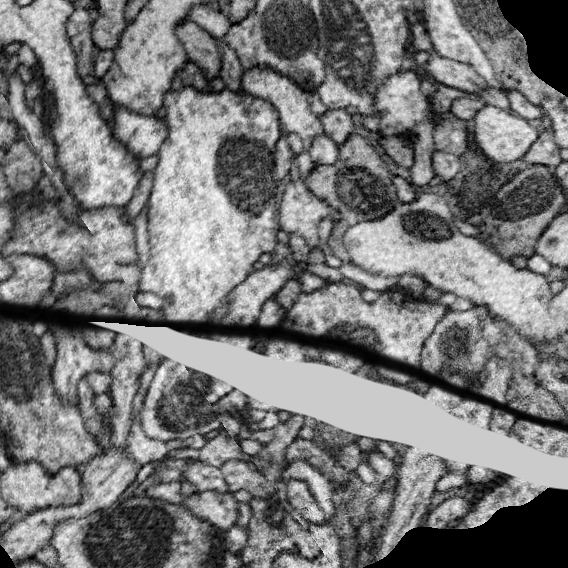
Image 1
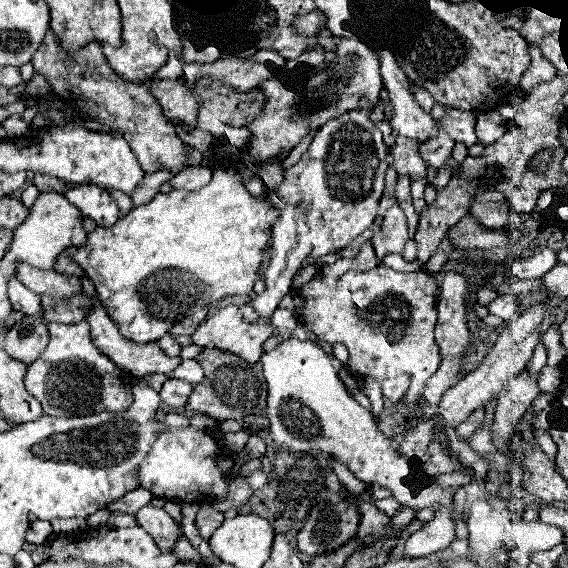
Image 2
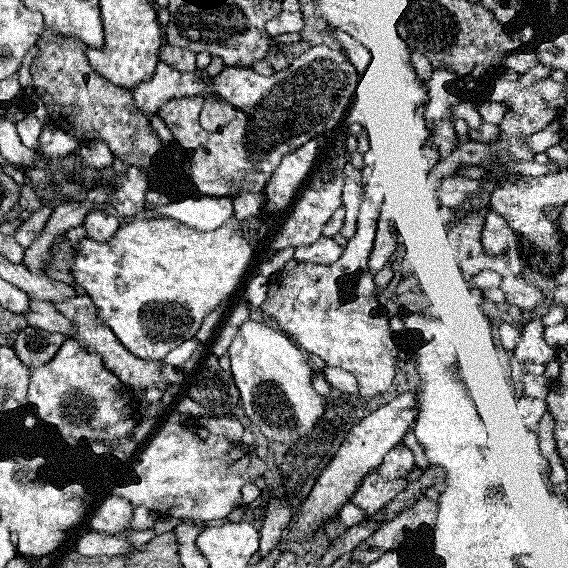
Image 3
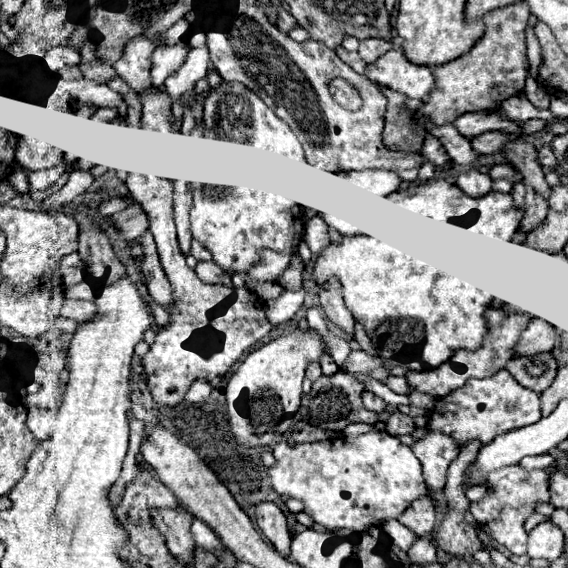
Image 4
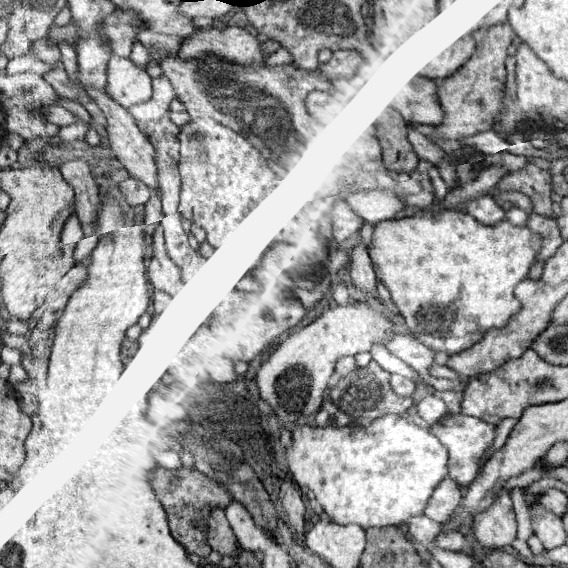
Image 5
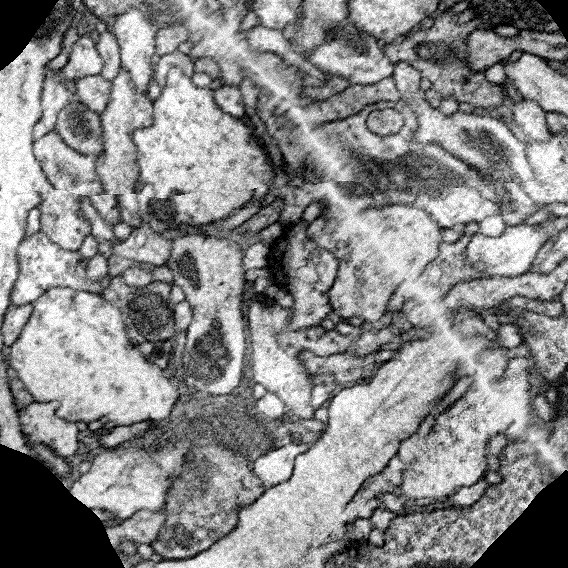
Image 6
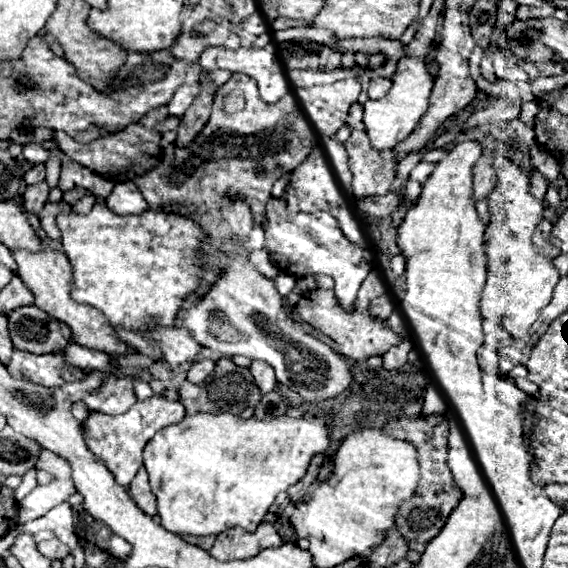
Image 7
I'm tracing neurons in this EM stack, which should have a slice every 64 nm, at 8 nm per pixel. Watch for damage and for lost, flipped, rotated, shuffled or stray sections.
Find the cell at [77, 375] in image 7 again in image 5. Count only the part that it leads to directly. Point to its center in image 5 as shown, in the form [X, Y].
[524, 382]

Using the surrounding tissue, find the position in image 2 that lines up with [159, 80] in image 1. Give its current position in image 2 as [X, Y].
[64, 239]

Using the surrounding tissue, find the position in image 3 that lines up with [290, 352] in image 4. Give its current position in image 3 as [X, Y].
[240, 331]

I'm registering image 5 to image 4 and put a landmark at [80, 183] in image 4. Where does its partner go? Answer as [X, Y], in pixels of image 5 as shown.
[69, 149]

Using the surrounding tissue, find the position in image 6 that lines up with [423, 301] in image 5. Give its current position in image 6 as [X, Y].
[184, 206]

